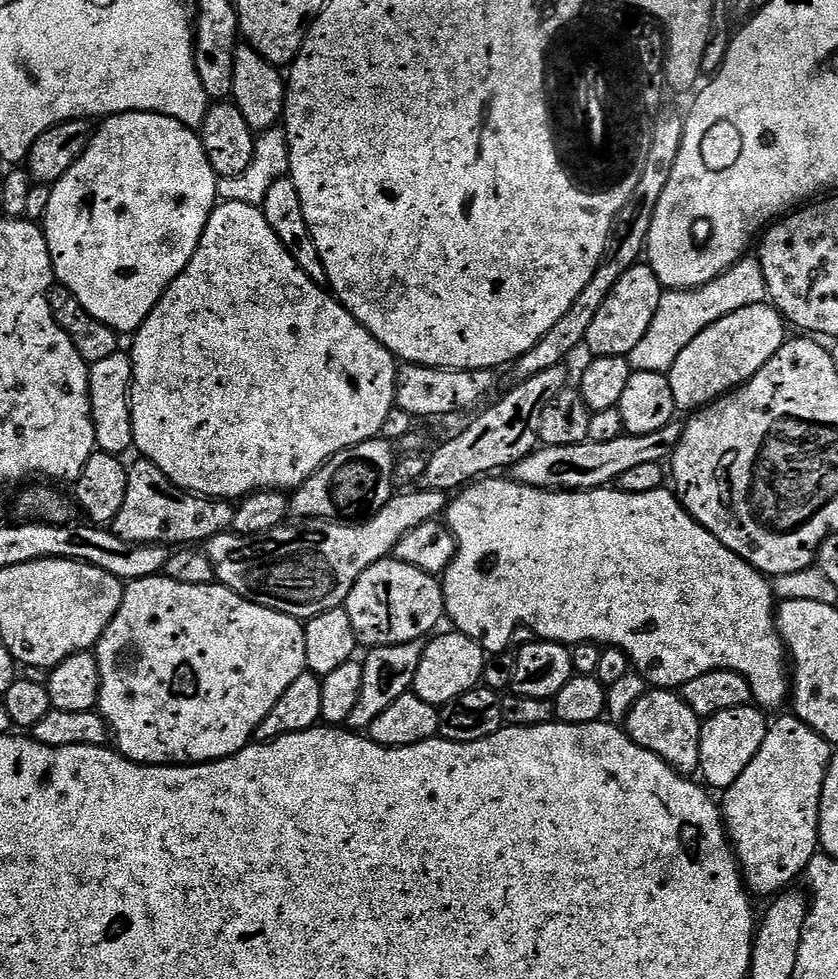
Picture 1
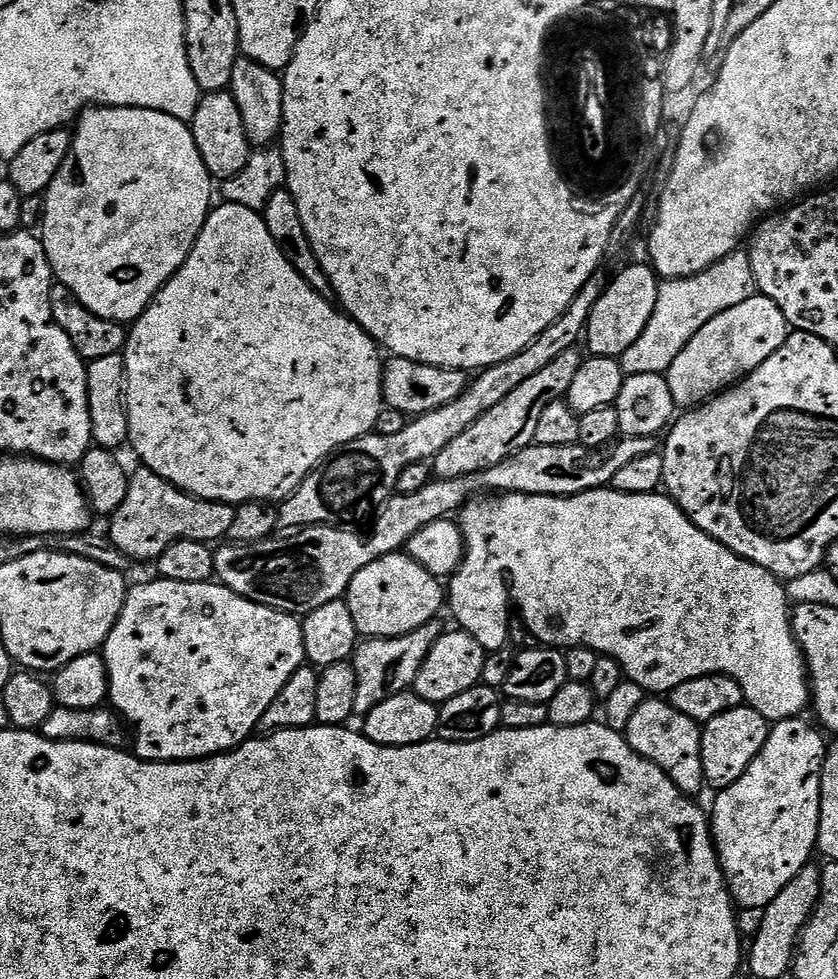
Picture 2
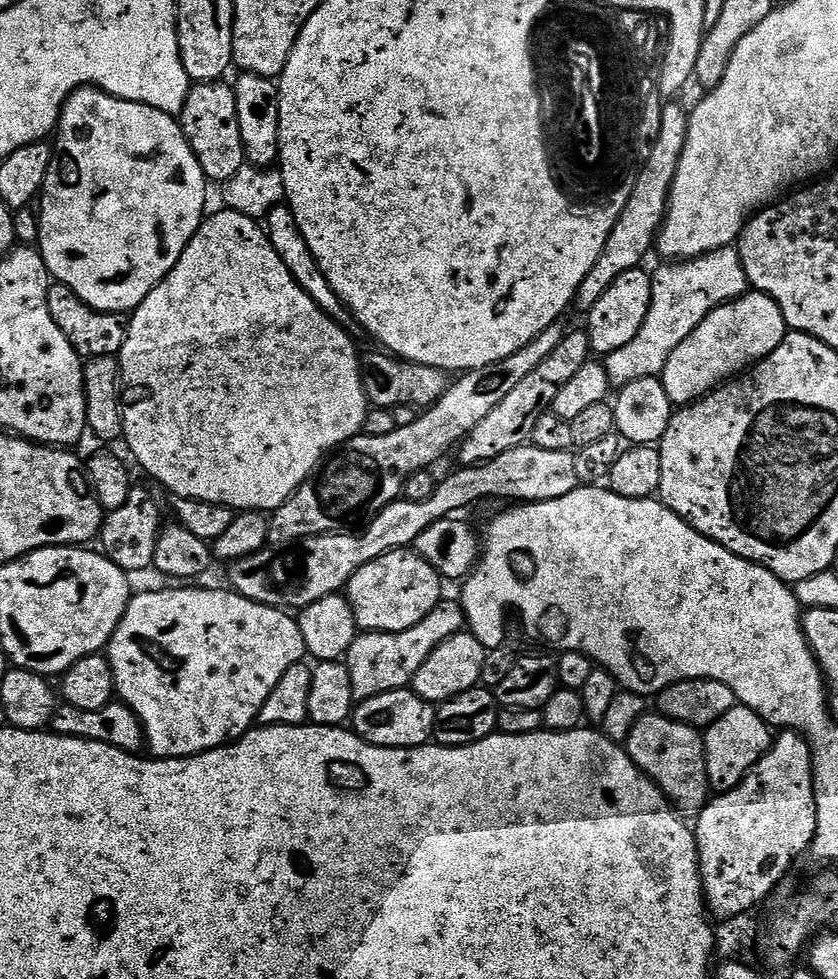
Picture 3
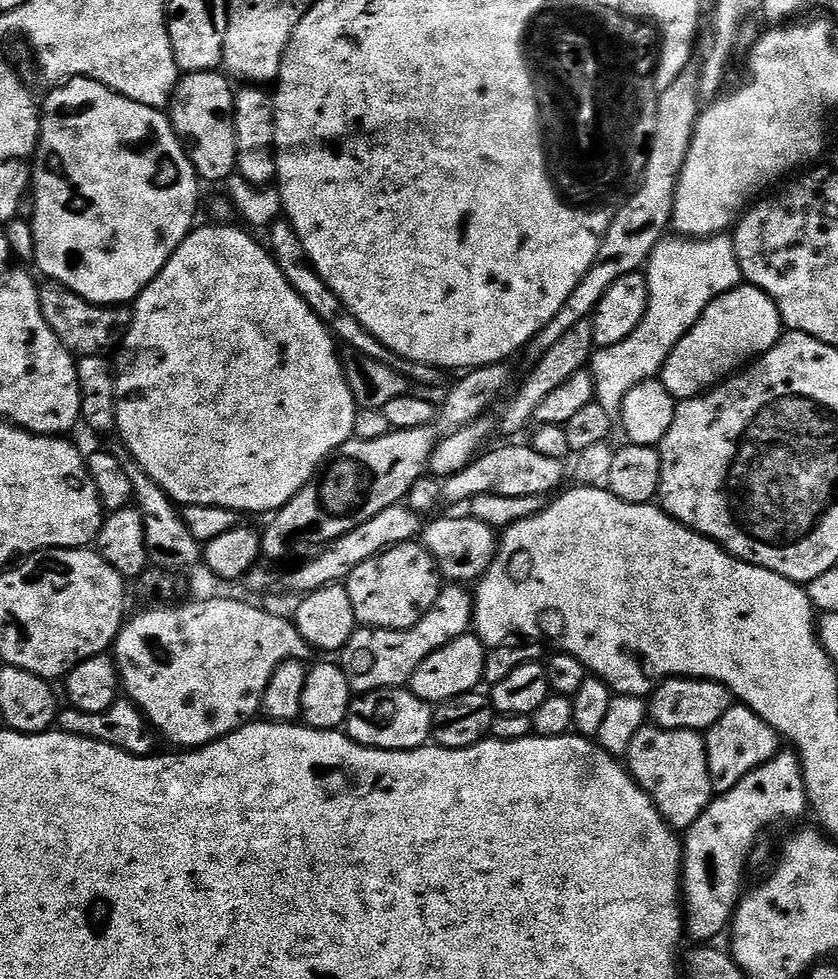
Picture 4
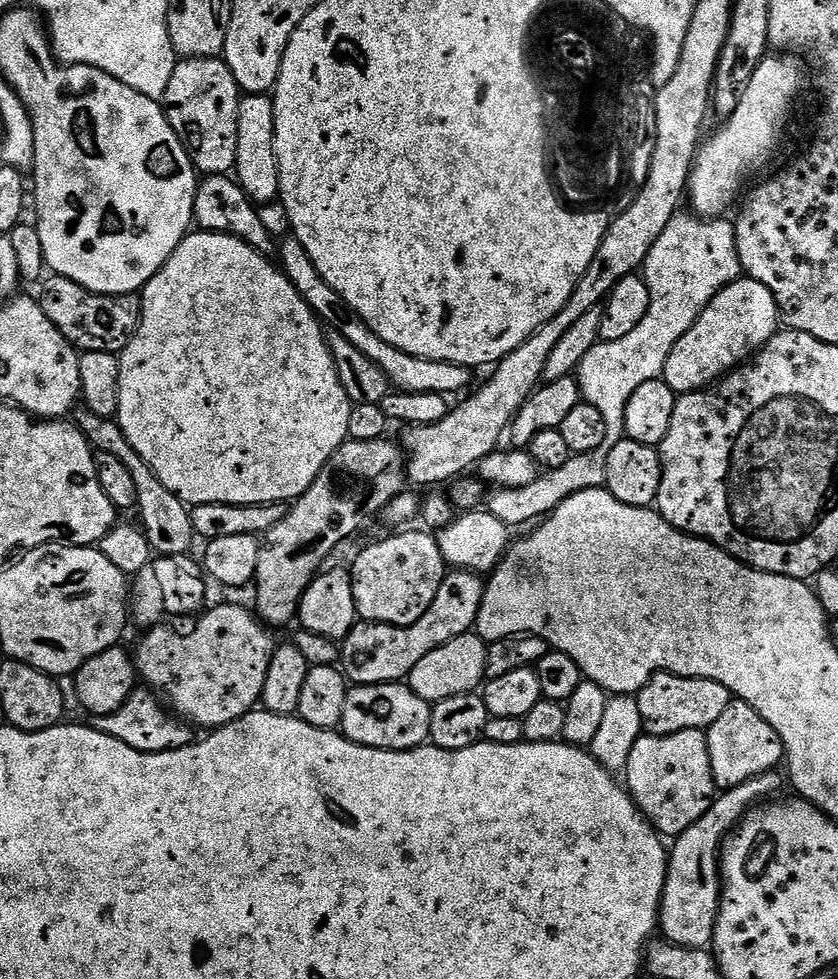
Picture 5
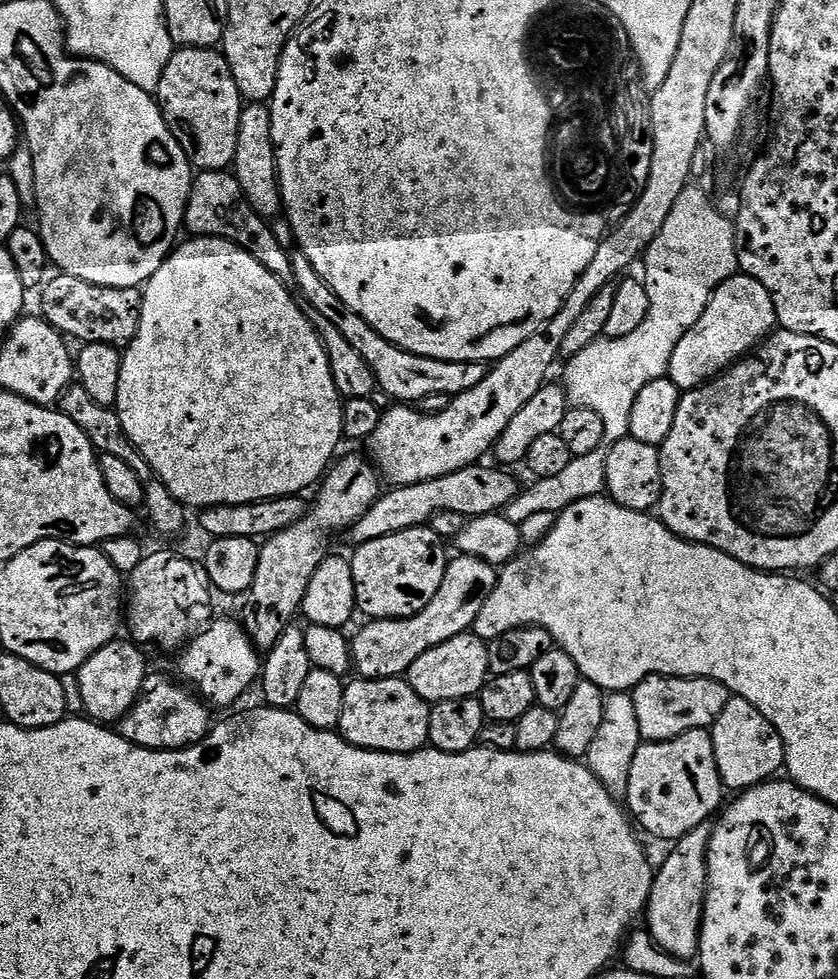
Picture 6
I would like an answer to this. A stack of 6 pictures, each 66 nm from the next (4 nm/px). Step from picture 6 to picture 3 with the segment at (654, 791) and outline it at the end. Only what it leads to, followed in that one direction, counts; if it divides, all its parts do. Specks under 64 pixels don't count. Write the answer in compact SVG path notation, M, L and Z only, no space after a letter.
M652 710L638 718L634 730L630 730L626 751L631 760L640 767L640 771L658 785L673 808L684 814L696 814L708 803L710 789L701 729L671 720L660 715L659 711Z

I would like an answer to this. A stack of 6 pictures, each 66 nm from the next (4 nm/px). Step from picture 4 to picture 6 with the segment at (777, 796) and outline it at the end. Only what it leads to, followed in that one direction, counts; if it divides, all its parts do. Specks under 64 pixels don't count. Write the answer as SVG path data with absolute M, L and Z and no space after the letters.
M711 823L690 830L690 834L669 847L672 849L668 857L658 864L652 877L646 931L661 950L676 959L692 962L700 955L700 927L708 889L708 843L711 837Z

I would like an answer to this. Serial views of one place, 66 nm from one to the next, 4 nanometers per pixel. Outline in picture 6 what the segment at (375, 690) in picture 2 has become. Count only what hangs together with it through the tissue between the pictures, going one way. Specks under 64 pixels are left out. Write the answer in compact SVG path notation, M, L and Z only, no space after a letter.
M457 555L449 559L446 566L446 578L442 578L442 586L438 586L438 594L430 598L430 606L426 606L418 614L407 620L372 620L360 633L351 637L352 666L357 677L365 680L391 680L403 677L426 654L426 650L434 650L434 646L442 646L442 642L450 642L458 634L469 631L478 618L478 610L486 606L486 598L496 585L498 572L495 567L478 558Z

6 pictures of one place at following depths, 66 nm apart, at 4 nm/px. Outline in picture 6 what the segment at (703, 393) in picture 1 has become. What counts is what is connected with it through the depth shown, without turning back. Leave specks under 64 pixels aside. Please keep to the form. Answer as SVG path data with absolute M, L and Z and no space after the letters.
M734 275L718 285L698 322L694 322L674 348L674 354L670 354L667 379L672 380L681 393L700 388L759 348L776 327L770 290L754 278Z

